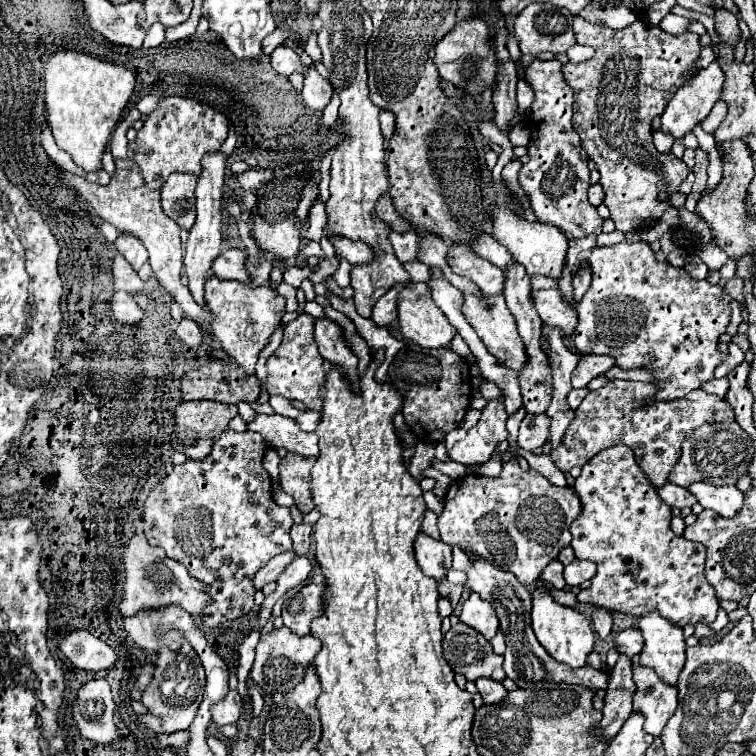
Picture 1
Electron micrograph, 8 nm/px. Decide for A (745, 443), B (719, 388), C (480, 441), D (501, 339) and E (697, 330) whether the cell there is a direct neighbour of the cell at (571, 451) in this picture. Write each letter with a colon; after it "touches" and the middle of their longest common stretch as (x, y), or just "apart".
A: touches (689, 436)
B: touches (712, 393)
C: apart
D: apart
E: touches (668, 399)

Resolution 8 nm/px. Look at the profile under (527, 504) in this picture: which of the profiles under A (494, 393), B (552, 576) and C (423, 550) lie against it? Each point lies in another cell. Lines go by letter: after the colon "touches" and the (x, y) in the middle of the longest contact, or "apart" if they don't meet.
A: apart
B: touches (546, 567)
C: touches (445, 542)

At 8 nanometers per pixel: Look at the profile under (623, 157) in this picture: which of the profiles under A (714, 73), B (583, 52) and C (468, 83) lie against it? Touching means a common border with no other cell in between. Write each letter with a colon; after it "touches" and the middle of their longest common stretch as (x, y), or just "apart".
A: touches (669, 96)
B: touches (588, 59)
C: apart

